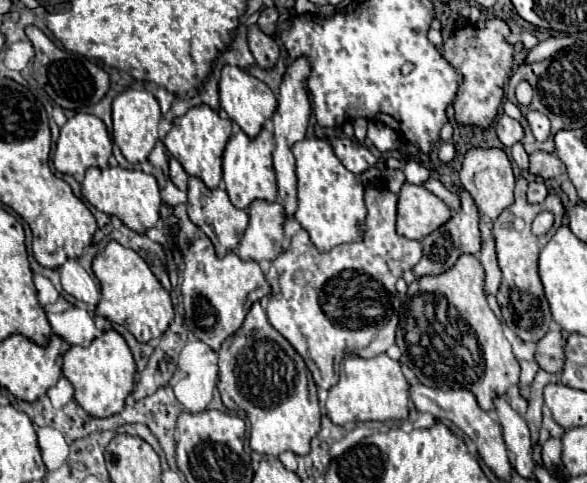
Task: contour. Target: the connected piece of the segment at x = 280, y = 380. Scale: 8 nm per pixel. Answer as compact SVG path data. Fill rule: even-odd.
M260 302L250 308L242 328L222 344L218 356L218 390L222 402L230 410L246 412L250 420L252 450L268 456L278 456L286 450L308 454L310 440L320 430L317 387L300 354L272 328Z

